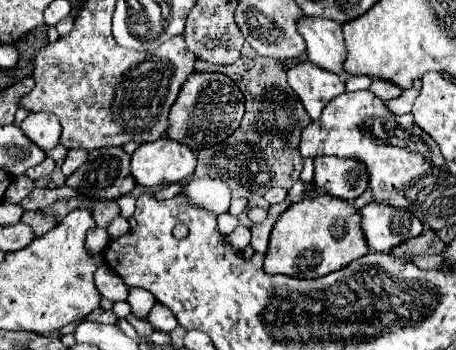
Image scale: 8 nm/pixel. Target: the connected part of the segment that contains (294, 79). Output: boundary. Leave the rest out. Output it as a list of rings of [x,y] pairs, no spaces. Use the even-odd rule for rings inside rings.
[[[306,59],[288,65],[288,83],[312,119],[320,117],[330,99],[344,93],[344,79],[340,75],[324,71]]]

